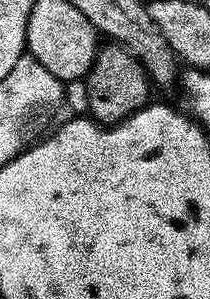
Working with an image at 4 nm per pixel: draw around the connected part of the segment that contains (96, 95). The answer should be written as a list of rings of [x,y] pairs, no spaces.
[[[107,41],[100,46],[90,71],[85,76],[87,83],[87,107],[90,118],[96,123],[114,125],[129,118],[141,108],[148,106],[152,98],[153,84],[147,70],[139,64],[134,55],[114,41]]]

